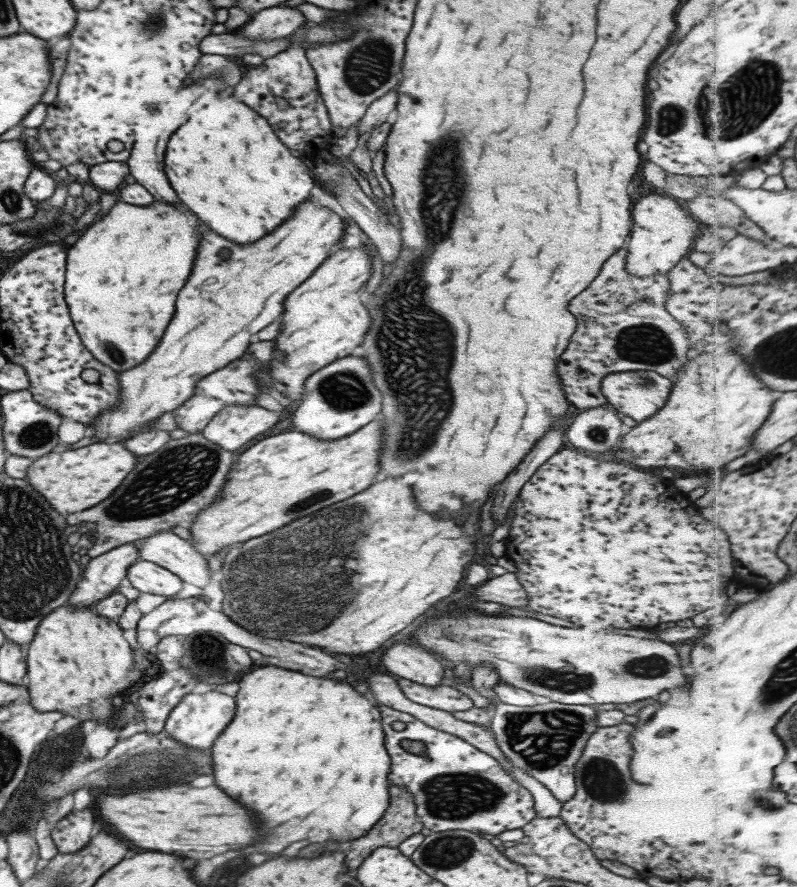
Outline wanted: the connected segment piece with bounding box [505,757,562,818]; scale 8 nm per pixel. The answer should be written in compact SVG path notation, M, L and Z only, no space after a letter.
M505 757L510 765L510 775L523 788L526 788L534 800L534 814L539 818L553 818L556 817L561 810L562 804L535 778L523 772L517 766L514 766L509 758Z

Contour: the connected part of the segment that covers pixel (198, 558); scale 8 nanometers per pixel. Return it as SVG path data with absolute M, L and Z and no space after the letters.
M157 531L139 540L138 549L140 560L154 562L197 588L205 588L212 578L206 558L171 531Z

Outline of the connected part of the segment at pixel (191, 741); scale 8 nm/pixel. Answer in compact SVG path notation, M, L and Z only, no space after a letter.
M215 690L203 694L189 693L182 696L180 701L169 711L162 730L187 748L204 751L210 748L216 736L221 734L231 722L235 707L234 698L221 692L215 692Z

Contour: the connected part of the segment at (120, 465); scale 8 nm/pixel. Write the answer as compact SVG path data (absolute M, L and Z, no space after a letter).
M98 442L67 452L54 449L32 460L25 473L26 478L23 479L53 506L55 512L65 516L65 514L81 512L105 500L123 482L127 472L135 468L135 464L137 458L131 452L125 452L123 442L117 444Z

